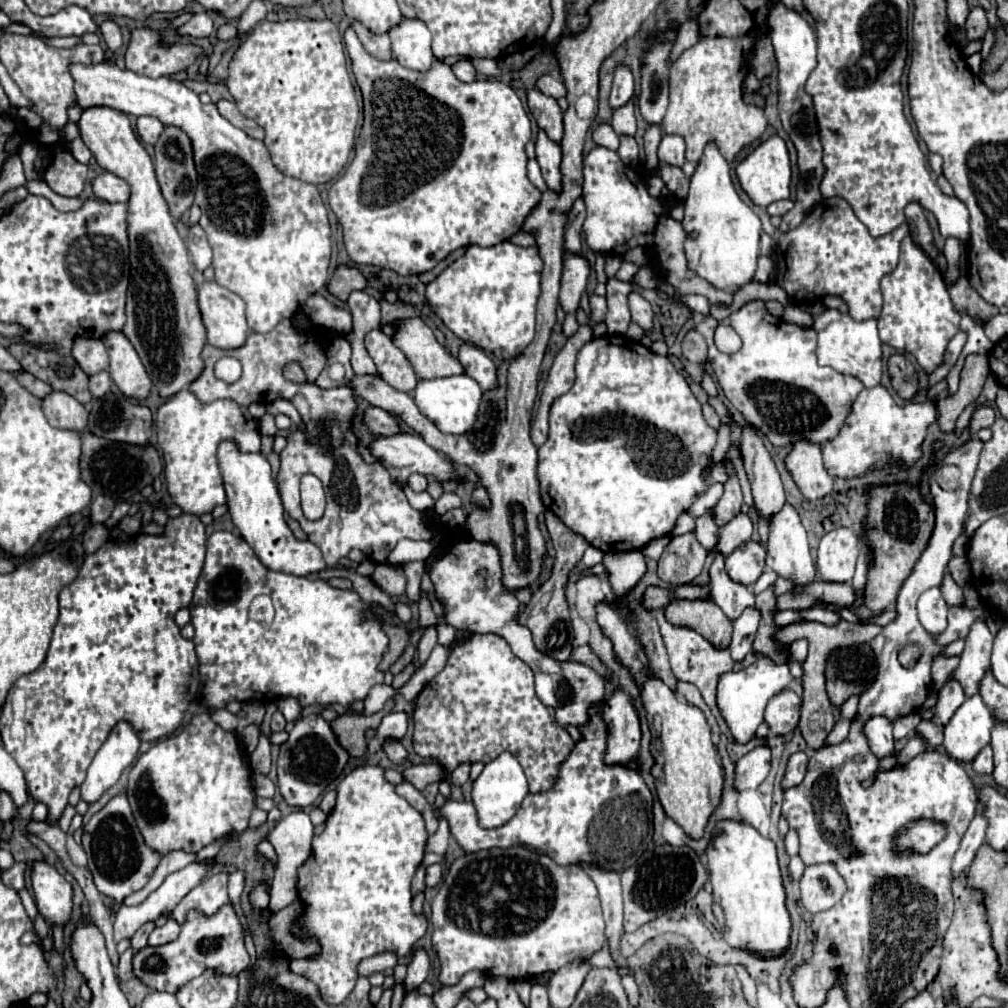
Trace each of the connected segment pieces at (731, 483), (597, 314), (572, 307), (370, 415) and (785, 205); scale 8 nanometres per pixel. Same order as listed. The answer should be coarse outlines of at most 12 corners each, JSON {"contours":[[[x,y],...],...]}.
{"contours":[[[729,456],[723,458],[727,482],[715,504],[717,524],[727,524],[743,504],[741,486]],[[591,296],[589,320],[599,324],[605,320],[607,304],[603,296]],[[565,254],[559,300],[567,318],[563,332],[575,334],[575,310],[585,290],[589,264]],[[381,408],[365,412],[367,426],[377,436],[401,434],[393,414]],[[779,200],[767,206],[770,216],[783,216],[793,208],[793,200]]]}

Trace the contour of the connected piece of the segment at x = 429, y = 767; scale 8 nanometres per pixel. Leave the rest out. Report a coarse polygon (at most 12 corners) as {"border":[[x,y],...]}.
{"border":[[439,764],[405,768],[403,776],[417,790],[441,782],[445,772]]}

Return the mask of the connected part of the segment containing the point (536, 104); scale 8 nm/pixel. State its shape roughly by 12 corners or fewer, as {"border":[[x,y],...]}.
{"border":[[537,88],[527,90],[527,106],[551,140],[563,138],[557,100]]}

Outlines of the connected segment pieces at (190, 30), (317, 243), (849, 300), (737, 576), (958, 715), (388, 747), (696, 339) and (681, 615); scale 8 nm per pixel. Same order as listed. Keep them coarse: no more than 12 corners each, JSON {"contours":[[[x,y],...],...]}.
{"contours":[[[195,14],[179,28],[179,34],[195,38],[211,36],[213,18]],[[69,64],[81,108],[181,128],[217,284],[253,332],[327,280],[315,184],[171,78]],[[843,198],[779,236],[775,284],[879,318],[909,226],[873,238]],[[745,542],[725,558],[731,580],[751,586],[767,550]],[[981,696],[947,722],[943,746],[971,762],[991,742],[993,716]],[[387,740],[383,750],[389,760],[403,764],[407,760],[407,750],[399,740]],[[697,330],[687,332],[681,346],[687,360],[707,360],[705,338]],[[709,598],[673,600],[671,624],[695,628],[717,648],[731,642],[731,620]]]}

